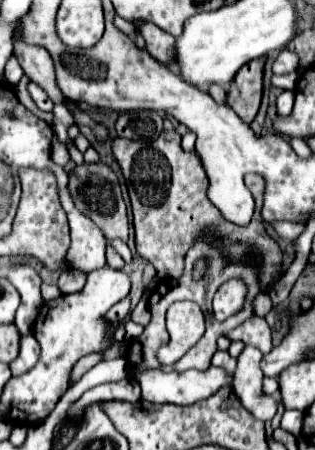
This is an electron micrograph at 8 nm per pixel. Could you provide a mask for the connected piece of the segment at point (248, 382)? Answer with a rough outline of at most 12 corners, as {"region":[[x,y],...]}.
{"region":[[246,344],[238,356],[234,394],[260,420],[276,400],[262,396],[262,352]]}

